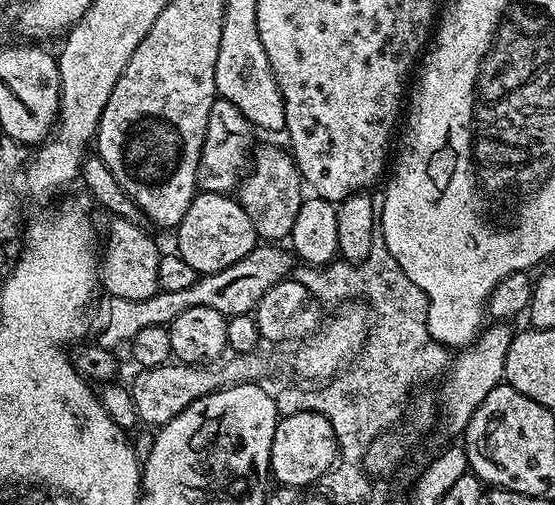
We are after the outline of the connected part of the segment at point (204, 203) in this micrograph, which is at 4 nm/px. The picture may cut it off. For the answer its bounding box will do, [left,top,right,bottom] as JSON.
[175,192,259,275]

